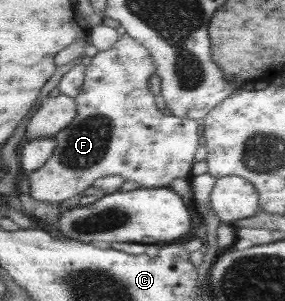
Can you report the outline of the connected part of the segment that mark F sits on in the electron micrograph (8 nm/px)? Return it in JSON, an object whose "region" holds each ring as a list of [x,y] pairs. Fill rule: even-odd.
{"region":[[[125,33],[118,35],[117,41],[115,41],[109,49],[96,52],[95,55],[91,57],[89,64],[84,66],[82,84],[80,90],[74,97],[76,112],[73,119],[54,135],[53,138],[55,145],[51,155],[49,155],[49,159],[45,160],[45,163],[41,165],[40,168],[37,168],[35,172],[25,175],[27,181],[29,181],[29,197],[32,197],[37,201],[47,201],[47,203],[55,205],[55,203],[60,203],[64,199],[69,199],[69,197],[77,195],[77,193],[82,193],[82,191],[91,186],[93,181],[96,179],[115,175],[122,177],[123,182],[131,181],[131,183],[137,183],[137,187],[143,189],[167,188],[168,185],[178,177],[190,177],[190,169],[192,164],[195,162],[193,154],[195,153],[195,149],[197,149],[197,145],[200,145],[201,143],[199,122],[190,119],[173,117],[171,114],[166,113],[155,106],[155,103],[153,102],[154,95],[149,92],[149,87],[147,86],[149,77],[154,74],[154,65],[152,63],[153,60],[151,59],[149,53],[147,53],[141,45],[138,45],[137,41],[134,41]]]}

